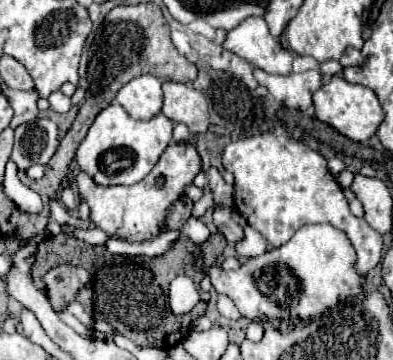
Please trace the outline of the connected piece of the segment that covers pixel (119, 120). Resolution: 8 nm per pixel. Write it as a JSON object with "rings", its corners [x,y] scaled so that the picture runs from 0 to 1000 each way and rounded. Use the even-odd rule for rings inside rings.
{"rings":[[[285,283],[265,300],[239,344],[229,350],[219,383],[193,417],[193,450],[204,478],[219,478],[249,517],[300,517],[300,511],[346,511],[382,483],[392,456],[402,450],[407,428],[438,389],[443,339],[427,333],[417,317],[392,322],[387,333],[341,333],[326,311],[300,289]]]}

